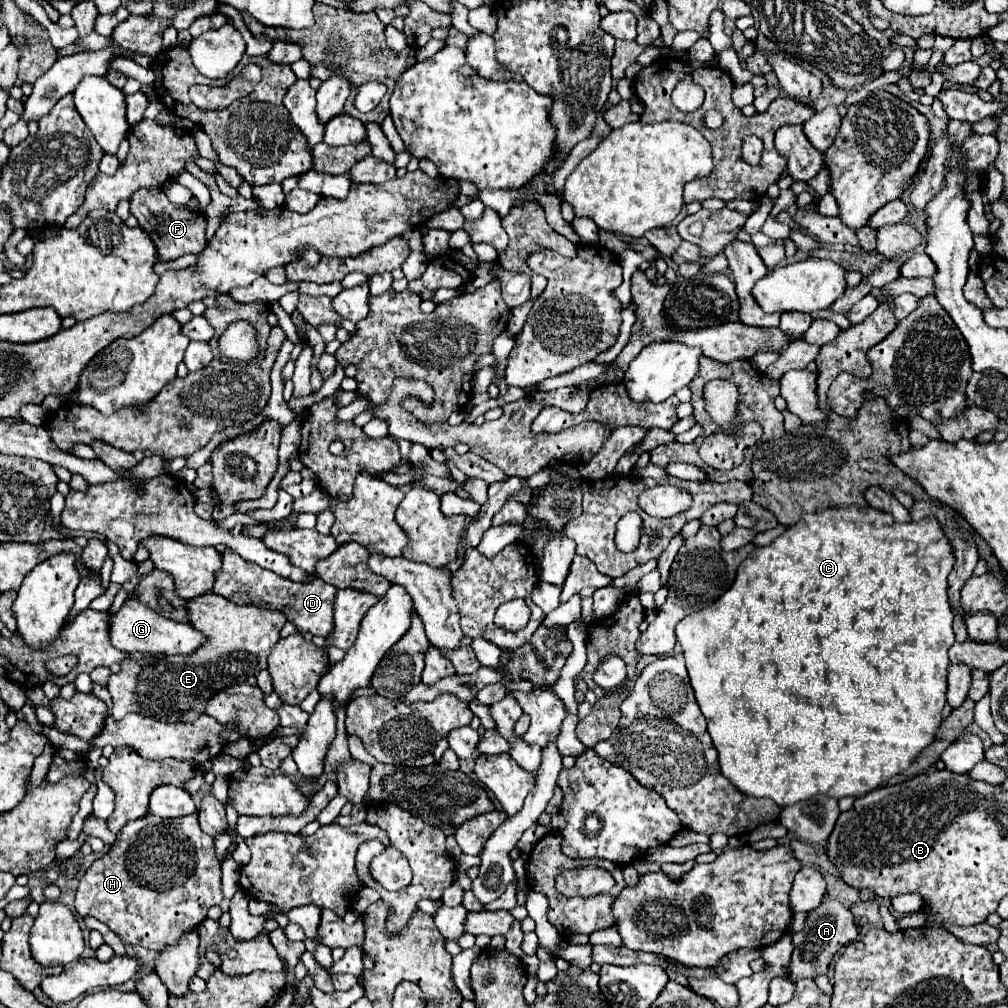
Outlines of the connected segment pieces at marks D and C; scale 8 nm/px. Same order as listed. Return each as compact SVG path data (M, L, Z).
M230 548L222 552L222 568L216 574L214 592L236 604L256 604L262 608L282 610L288 620L296 624L298 632L312 632L314 636L328 638L334 630L334 586L318 580L316 576L310 576L306 582L290 582L290 578L282 578L254 562L246 562Z
M830 508L826 512L820 512L820 514L806 514L806 518L802 518L796 526L788 528L786 534L782 534L780 538L776 538L770 546L764 546L764 548L758 548L754 550L752 558L746 558L744 564L738 566L738 574L736 574L736 580L732 584L732 588L722 594L712 606L708 608L702 608L690 616L686 616L684 620L678 622L676 626L676 638L682 646L682 652L684 652L684 658L686 658L686 668L688 668L688 676L690 676L690 684L694 686L694 694L696 694L696 700L698 700L698 706L702 710L702 714L706 716L708 720L708 734L712 736L712 742L716 746L716 752L718 752L718 762L720 762L720 772L738 788L742 790L742 794L746 796L754 796L754 798L770 798L774 800L778 806L792 806L800 800L806 800L806 798L812 798L816 794L822 794L822 796L828 796L828 798L844 798L844 796L864 796L868 794L870 790L876 790L878 786L886 784L892 776L900 774L900 772L906 772L910 768L910 764L918 758L918 754L930 746L934 740L936 740L936 734L938 734L938 728L942 724L942 708L946 704L946 674L948 674L948 666L950 666L950 660L948 660L948 648L954 644L954 630L952 630L952 622L954 622L954 614L950 612L950 604L948 604L948 594L946 594L946 578L952 570L952 564L954 564L954 554L950 550L950 544L944 536L944 532L940 530L938 522L934 518L928 518L924 522L908 522L908 524L898 524L892 520L890 514L884 514L884 512L878 512L874 508Z

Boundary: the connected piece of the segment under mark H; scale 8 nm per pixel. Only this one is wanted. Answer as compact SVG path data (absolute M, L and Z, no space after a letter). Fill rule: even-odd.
M198 812L182 816L182 818L154 818L154 816L146 814L138 820L128 822L118 832L116 842L112 844L112 848L104 856L94 860L92 866L84 872L84 876L80 878L80 884L78 884L78 892L76 892L76 912L80 916L94 916L100 922L104 922L126 946L144 946L144 948L152 948L152 950L164 950L166 946L172 946L174 942L178 942L178 938L182 938L186 932L198 928L206 920L206 914L208 914L210 906L216 906L224 900L222 890L220 890L220 872L222 872L220 870L220 860L216 858L216 852L214 852L214 838L208 836L206 832L202 832L202 828L198 826Z

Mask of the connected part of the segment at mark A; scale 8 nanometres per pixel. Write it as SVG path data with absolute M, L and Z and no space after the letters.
M824 900L816 910L810 912L806 926L800 932L792 932L792 938L794 938L794 954L790 964L790 980L792 982L798 982L798 978L814 980L816 976L828 972L830 960L842 946L858 938L858 926L854 922L852 912L846 906L842 906L838 900Z

